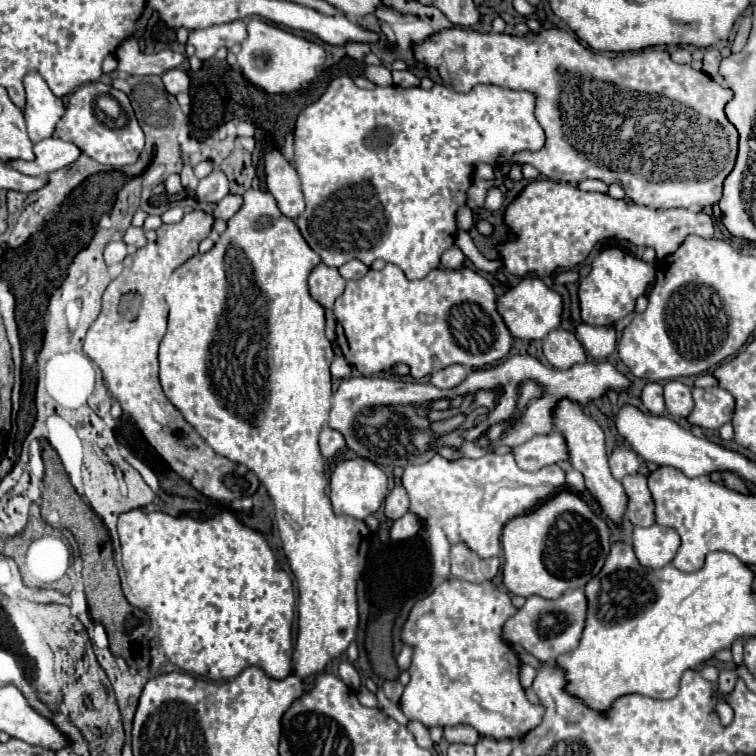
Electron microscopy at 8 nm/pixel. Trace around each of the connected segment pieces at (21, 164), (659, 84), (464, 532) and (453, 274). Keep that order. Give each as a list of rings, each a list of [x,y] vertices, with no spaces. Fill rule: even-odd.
[[[46,138],[38,144],[34,144],[34,160],[8,160],[10,168],[16,168],[18,172],[24,172],[26,176],[46,176],[54,170],[60,170],[68,164],[72,164],[78,156],[80,150],[64,140],[56,138]]]
[[[448,28],[432,34],[424,42],[414,42],[410,50],[418,62],[438,70],[444,84],[448,82],[456,92],[468,92],[476,84],[496,84],[532,92],[536,96],[534,114],[544,128],[546,144],[538,152],[516,152],[512,164],[532,164],[542,176],[568,184],[580,184],[586,178],[596,178],[604,184],[616,182],[622,184],[626,196],[634,204],[656,210],[710,208],[722,198],[722,180],[734,168],[738,152],[738,132],[724,114],[732,90],[722,88],[708,74],[698,72],[692,66],[672,62],[666,50],[650,48],[622,56],[606,56],[582,46],[570,32],[556,28],[540,30],[536,34],[528,32],[524,36]],[[444,50],[460,50],[466,56],[464,66],[450,72],[442,58]]]
[[[512,452],[484,454],[476,460],[446,460],[436,454],[424,464],[406,466],[402,486],[410,498],[410,512],[414,512],[424,524],[440,526],[450,544],[462,542],[480,558],[492,558],[502,554],[500,534],[504,524],[560,492],[566,486],[566,480],[564,470],[556,464],[544,466],[536,472],[520,470]]]
[[[386,264],[382,270],[368,270],[360,280],[348,280],[344,294],[336,298],[336,342],[344,358],[358,368],[362,376],[386,372],[396,362],[410,366],[410,376],[420,380],[450,364],[484,368],[508,354],[512,336],[496,312],[496,294],[488,280],[470,268],[446,270],[434,268],[424,280],[408,280],[400,268]]]

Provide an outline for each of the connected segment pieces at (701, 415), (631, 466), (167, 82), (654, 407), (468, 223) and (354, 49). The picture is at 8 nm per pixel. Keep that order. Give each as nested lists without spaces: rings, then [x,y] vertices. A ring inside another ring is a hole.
[[[720,386],[712,388],[692,388],[694,408],[686,416],[688,424],[718,430],[722,424],[732,420],[734,412],[734,396]]]
[[[618,446],[612,456],[610,456],[610,472],[616,480],[622,480],[628,474],[636,474],[640,468],[640,456],[628,448],[628,446]]]
[[[172,68],[168,72],[162,74],[162,82],[168,94],[178,94],[178,92],[186,92],[190,86],[190,78],[184,70],[180,68]]]
[[[648,382],[640,394],[642,404],[650,410],[650,414],[660,416],[666,406],[664,406],[664,396],[662,396],[662,386],[658,382]]]
[[[466,205],[458,209],[456,213],[457,229],[469,231],[475,225],[472,210]]]
[[[348,42],[344,48],[346,48],[348,56],[354,58],[354,60],[362,60],[370,52],[370,46],[368,44],[356,44],[356,42]]]

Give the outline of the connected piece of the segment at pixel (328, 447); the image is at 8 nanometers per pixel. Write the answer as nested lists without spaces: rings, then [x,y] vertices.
[[[328,426],[322,428],[320,432],[320,452],[324,458],[330,458],[332,454],[336,454],[340,448],[344,448],[344,438],[338,430],[332,430]]]

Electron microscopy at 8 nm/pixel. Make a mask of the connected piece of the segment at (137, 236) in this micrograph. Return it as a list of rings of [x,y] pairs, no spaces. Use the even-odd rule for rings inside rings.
[[[130,226],[128,230],[126,230],[126,234],[124,234],[124,238],[122,238],[126,244],[132,244],[132,246],[136,246],[136,248],[142,248],[144,244],[146,244],[146,238],[144,238],[144,230],[142,228],[134,228],[134,226]]]

